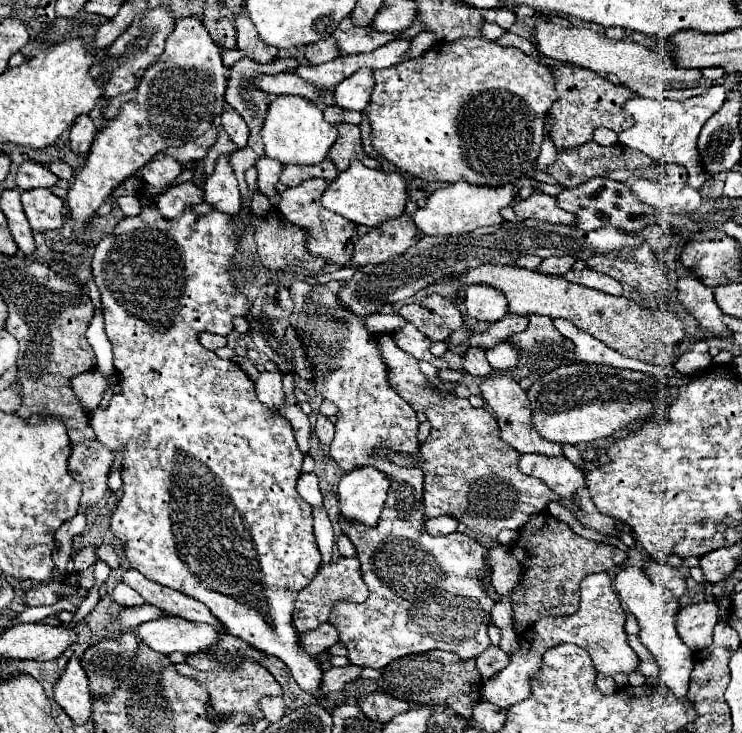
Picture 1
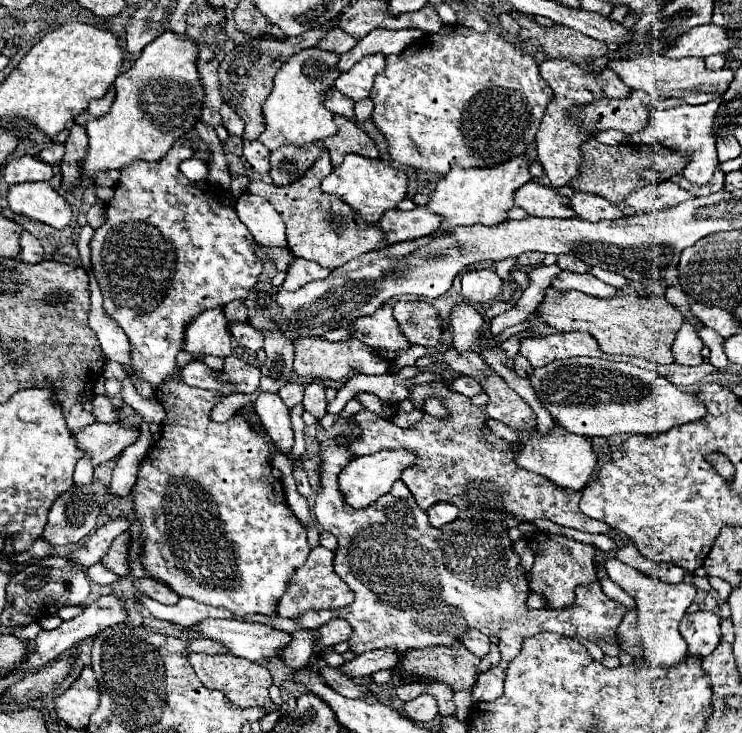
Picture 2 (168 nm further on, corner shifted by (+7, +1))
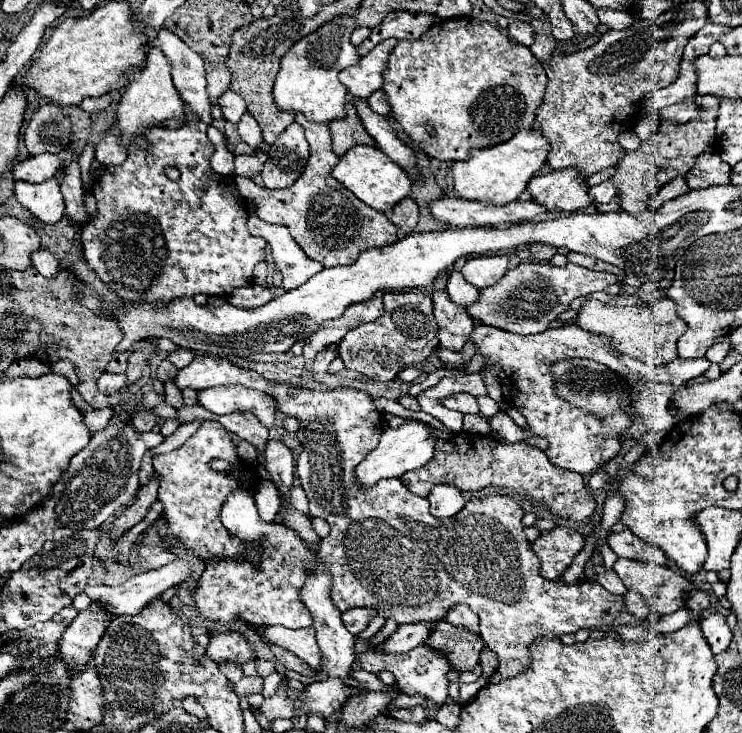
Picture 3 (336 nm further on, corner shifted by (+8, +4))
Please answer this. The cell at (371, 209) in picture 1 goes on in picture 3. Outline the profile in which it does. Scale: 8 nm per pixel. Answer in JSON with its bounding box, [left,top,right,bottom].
[331,146,413,212]

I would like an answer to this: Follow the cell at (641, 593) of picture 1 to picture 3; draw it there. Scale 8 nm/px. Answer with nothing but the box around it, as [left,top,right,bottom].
[613,558,693,616]

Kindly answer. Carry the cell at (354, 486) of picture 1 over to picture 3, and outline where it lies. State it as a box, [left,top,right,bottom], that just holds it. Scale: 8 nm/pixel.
[357,418,437,486]

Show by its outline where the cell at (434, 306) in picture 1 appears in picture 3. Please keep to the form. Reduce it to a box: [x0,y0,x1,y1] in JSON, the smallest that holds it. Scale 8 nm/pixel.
[339,290,439,382]

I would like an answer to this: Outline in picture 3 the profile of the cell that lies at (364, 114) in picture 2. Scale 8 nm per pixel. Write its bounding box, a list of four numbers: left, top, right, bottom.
[367,90,391,116]

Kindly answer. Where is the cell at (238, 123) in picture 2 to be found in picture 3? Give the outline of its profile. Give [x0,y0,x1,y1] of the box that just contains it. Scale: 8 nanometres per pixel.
[217,90,247,124]

